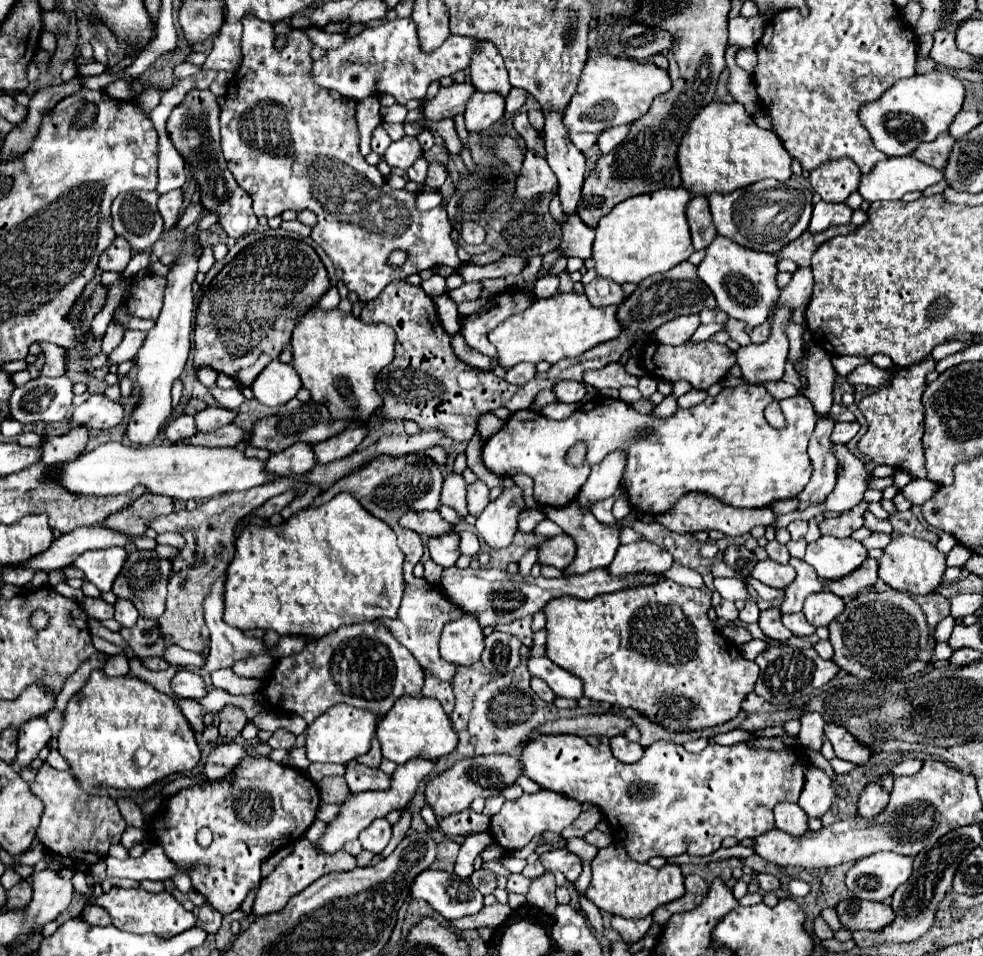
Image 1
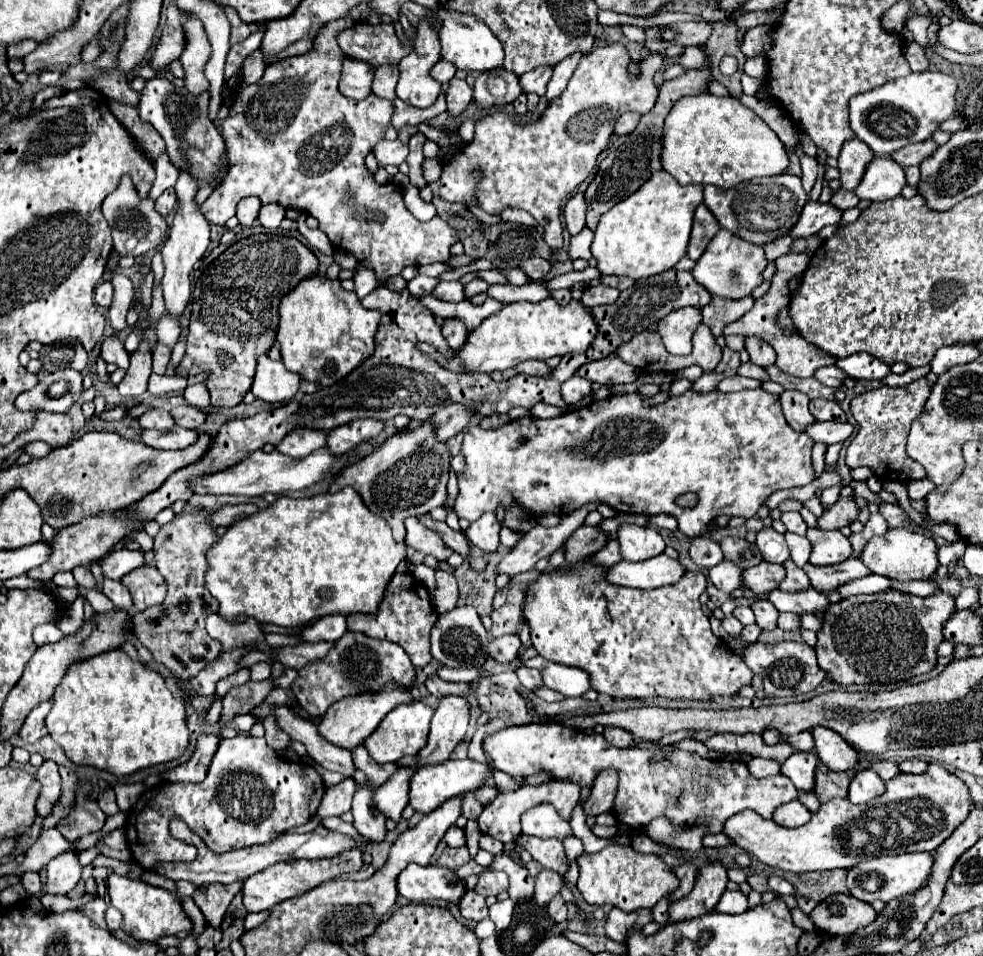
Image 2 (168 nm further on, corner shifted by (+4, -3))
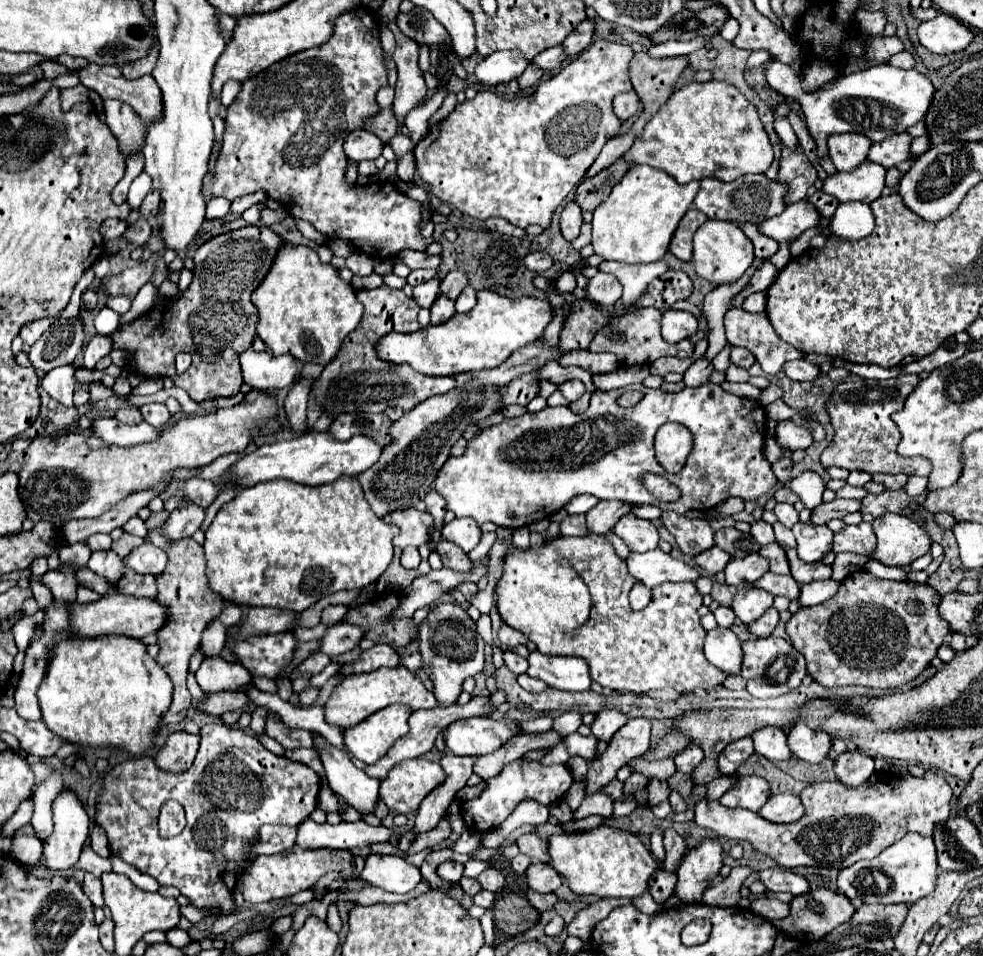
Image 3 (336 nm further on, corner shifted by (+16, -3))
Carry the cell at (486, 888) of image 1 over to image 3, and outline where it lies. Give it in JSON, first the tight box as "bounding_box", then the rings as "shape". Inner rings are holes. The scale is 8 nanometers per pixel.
{"bounding_box":[476,867,504,893],"shape":[[[494,867],[482,871],[482,873],[476,877],[476,881],[482,885],[482,889],[492,891],[492,893],[500,891],[502,885],[504,885],[504,877],[502,877],[502,873],[500,873],[498,869],[494,869]]]}

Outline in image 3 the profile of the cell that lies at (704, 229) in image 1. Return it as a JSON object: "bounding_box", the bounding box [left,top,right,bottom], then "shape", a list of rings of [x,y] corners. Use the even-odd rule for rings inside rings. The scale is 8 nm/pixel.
{"bounding_box":[670,209,708,261],"shape":[[[688,209],[686,215],[682,217],[672,243],[670,243],[670,253],[674,253],[678,259],[682,261],[690,261],[692,259],[692,237],[696,233],[696,229],[706,221],[708,217],[702,211],[696,209]]]}

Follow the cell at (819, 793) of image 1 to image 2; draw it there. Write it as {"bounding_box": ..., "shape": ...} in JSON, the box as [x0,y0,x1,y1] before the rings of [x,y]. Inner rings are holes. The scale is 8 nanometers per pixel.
{"bounding_box":[782,751,818,791],"shape":[[[796,751],[792,753],[784,765],[782,765],[782,773],[786,777],[790,777],[790,781],[802,789],[802,791],[812,791],[812,779],[814,779],[814,769],[818,765],[818,757],[814,753],[804,753],[804,751]]]}

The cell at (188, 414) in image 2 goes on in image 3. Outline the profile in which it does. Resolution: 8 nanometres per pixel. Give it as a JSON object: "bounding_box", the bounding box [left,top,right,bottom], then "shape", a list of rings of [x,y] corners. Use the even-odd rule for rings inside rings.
{"bounding_box":[140,403,172,429],"shape":[[[148,403],[148,405],[142,405],[140,411],[144,415],[144,421],[154,425],[156,429],[166,427],[168,421],[172,419],[172,413],[168,411],[168,407],[164,403]]]}

